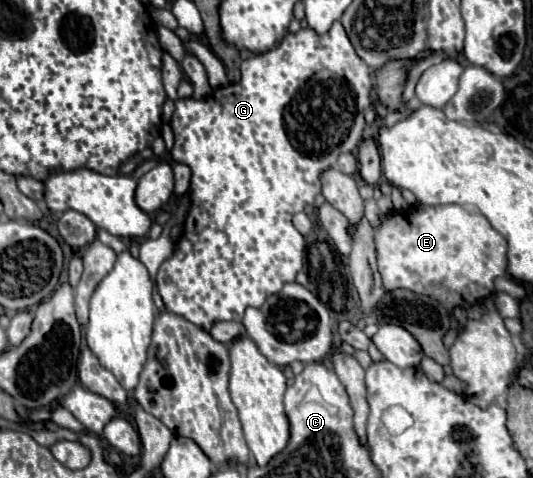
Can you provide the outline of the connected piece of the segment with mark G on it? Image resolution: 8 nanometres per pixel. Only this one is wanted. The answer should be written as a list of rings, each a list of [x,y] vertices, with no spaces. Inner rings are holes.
[[[336,21],[332,25],[332,29],[322,37],[318,37],[312,29],[306,27],[294,35],[288,33],[278,47],[242,61],[242,81],[240,83],[220,87],[204,99],[178,99],[176,101],[176,113],[172,115],[172,121],[170,121],[172,129],[174,129],[174,137],[176,137],[176,143],[172,147],[172,159],[178,163],[184,163],[192,169],[192,187],[190,187],[190,193],[192,193],[190,209],[192,211],[188,209],[188,215],[184,221],[184,233],[178,239],[172,257],[156,273],[156,287],[164,301],[166,311],[180,315],[180,317],[188,319],[190,323],[210,331],[212,325],[218,321],[242,321],[246,307],[260,309],[270,295],[278,293],[286,283],[296,281],[298,271],[304,267],[306,243],[304,243],[302,233],[292,225],[292,217],[294,217],[294,213],[304,211],[304,207],[308,203],[314,203],[316,195],[322,191],[320,175],[336,165],[338,155],[354,153],[358,149],[364,127],[366,127],[364,113],[368,107],[372,107],[372,101],[370,101],[372,89],[374,89],[374,81],[372,81],[370,67],[356,55],[346,31],[342,29],[340,21]]]

